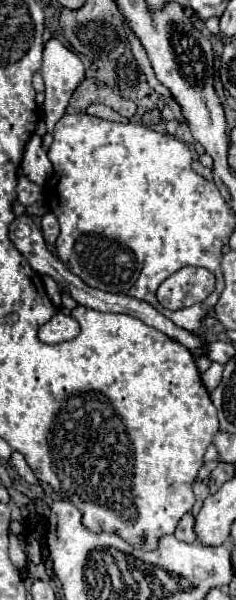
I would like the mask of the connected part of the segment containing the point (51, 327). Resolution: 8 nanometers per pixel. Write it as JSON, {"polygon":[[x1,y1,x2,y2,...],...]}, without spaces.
{"polygon":[[57,312,49,322,39,328,39,340,45,344,57,344,73,340,79,334,79,324,73,316,65,316]]}

